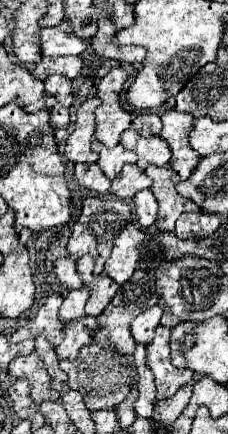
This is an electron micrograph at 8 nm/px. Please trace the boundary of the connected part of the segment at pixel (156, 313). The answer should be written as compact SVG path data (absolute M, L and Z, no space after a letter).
M152 306L148 310L144 310L142 314L138 314L134 320L132 320L132 326L130 326L130 332L136 340L136 344L144 344L148 346L154 338L154 328L160 324L160 318L162 318L162 308L160 306Z

